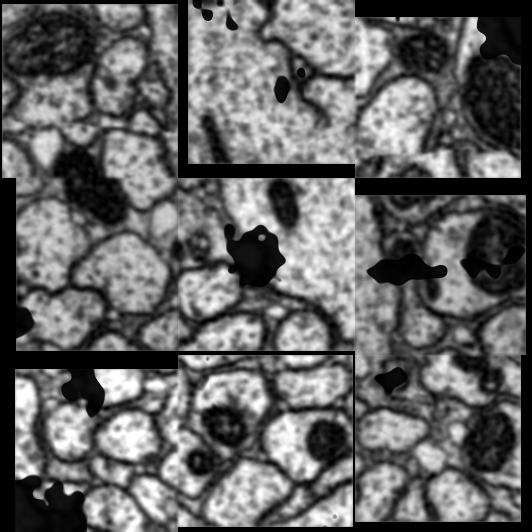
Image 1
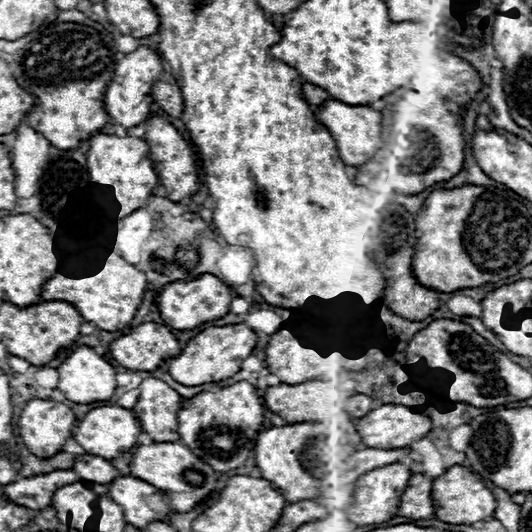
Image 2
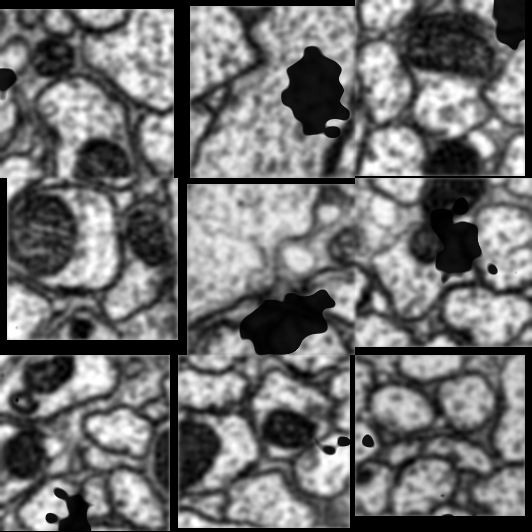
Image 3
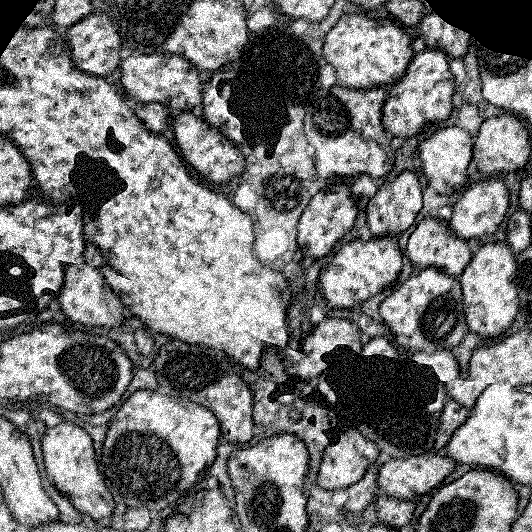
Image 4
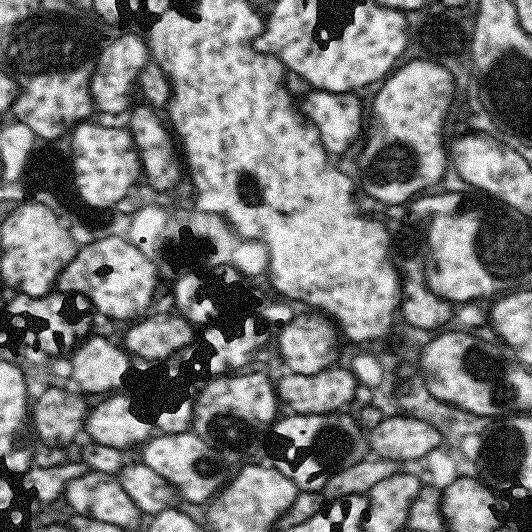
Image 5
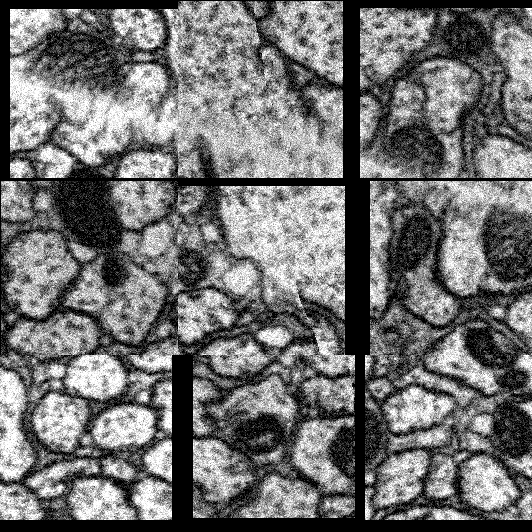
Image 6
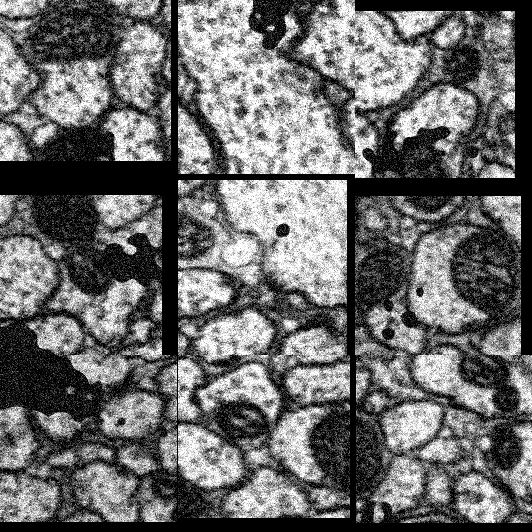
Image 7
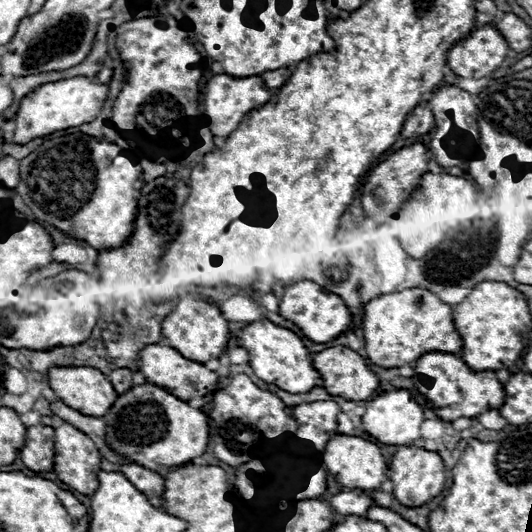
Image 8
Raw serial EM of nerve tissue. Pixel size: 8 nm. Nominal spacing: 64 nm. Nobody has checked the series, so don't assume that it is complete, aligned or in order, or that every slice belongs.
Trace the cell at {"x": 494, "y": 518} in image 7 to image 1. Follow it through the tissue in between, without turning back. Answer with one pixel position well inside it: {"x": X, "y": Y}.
{"x": 455, "y": 502}

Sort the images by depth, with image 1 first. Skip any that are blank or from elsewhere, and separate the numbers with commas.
1, 5, 2, 8, 6, 3, 4, 7

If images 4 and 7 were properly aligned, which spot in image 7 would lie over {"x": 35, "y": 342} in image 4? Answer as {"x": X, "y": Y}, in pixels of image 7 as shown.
{"x": 412, "y": 112}

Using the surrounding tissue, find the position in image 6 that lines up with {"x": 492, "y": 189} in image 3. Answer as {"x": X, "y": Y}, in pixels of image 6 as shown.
{"x": 50, "y": 217}

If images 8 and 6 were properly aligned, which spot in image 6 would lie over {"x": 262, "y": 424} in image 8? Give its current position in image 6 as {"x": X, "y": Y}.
{"x": 239, "y": 416}

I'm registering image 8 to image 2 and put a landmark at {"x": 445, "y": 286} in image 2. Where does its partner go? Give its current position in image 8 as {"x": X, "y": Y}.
{"x": 96, "y": 240}

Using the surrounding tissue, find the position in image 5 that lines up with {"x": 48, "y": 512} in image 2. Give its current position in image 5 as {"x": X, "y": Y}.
{"x": 65, "y": 504}

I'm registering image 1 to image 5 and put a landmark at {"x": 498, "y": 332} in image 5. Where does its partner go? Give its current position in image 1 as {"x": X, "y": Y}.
{"x": 492, "y": 349}

